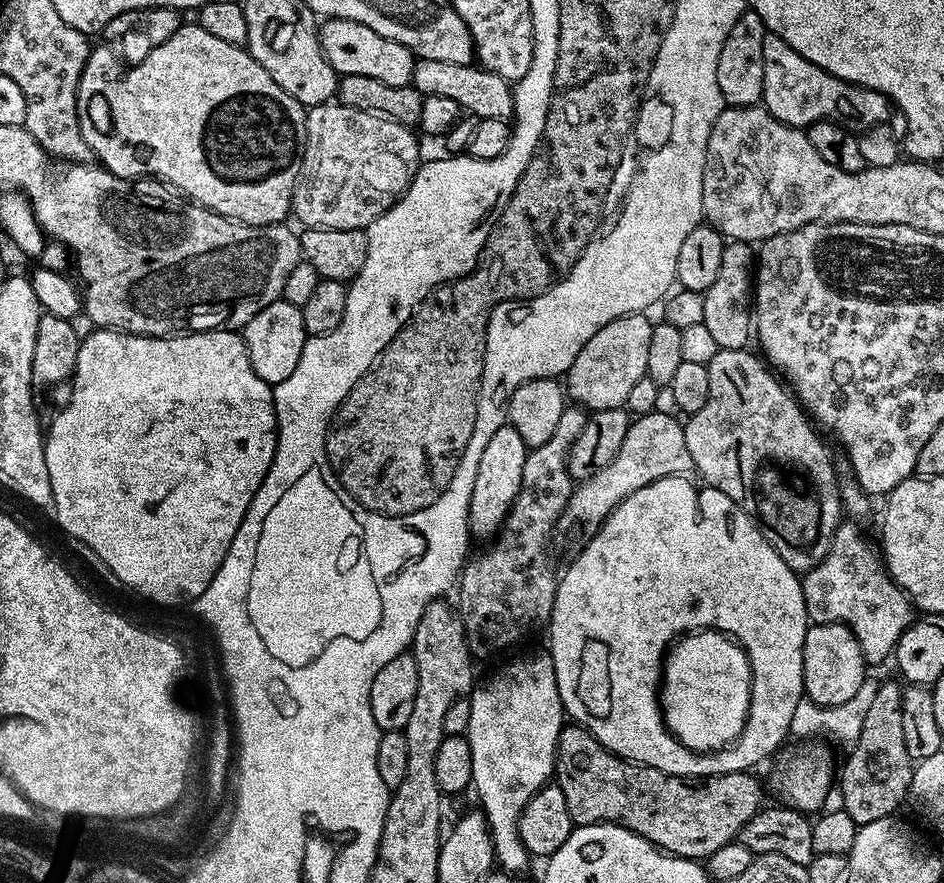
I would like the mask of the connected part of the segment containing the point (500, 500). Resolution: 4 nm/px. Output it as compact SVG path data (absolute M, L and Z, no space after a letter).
M507 422L494 430L490 442L486 442L486 450L482 450L482 458L478 458L478 474L474 474L474 490L470 494L468 507L468 531L473 537L491 537L499 532L522 486L522 470L526 466L529 451L518 430L514 430L514 426Z

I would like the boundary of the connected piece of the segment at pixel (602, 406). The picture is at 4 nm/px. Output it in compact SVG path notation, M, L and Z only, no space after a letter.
M633 314L619 316L614 322L602 326L582 350L578 350L578 358L568 367L566 373L566 392L569 397L576 400L585 400L589 409L604 412L608 408L624 408L628 402L630 390L647 373L646 358L650 354L650 338L652 337L653 321L647 320L647 315Z

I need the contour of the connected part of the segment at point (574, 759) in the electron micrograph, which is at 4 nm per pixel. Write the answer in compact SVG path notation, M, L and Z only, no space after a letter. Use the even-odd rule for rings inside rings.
M575 722L565 723L560 729L556 743L555 783L566 794L566 806L570 810L573 825L581 824L621 824L634 834L646 838L657 848L685 856L688 860L703 861L704 856L720 852L732 839L743 833L744 827L762 807L760 784L752 777L751 771L727 772L721 776L705 776L693 782L683 776L667 776L656 768L647 768L608 752L587 730Z

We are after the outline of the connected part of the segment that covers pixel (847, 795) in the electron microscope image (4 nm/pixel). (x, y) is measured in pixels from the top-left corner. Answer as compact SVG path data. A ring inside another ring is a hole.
M888 680L880 684L880 689L863 719L861 736L851 745L852 753L844 764L844 769L838 772L838 792L840 788L840 800L842 808L858 826L879 819L891 817L903 800L909 795L912 787L912 769L914 762L906 750L906 738L902 734L902 688L894 681Z

